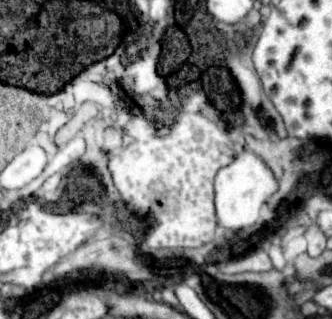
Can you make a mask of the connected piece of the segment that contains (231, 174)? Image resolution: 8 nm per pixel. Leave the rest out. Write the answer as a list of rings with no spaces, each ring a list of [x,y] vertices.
[[[244,151],[240,153],[228,167],[222,167],[216,175],[216,217],[218,223],[224,229],[230,229],[234,233],[250,227],[256,223],[262,205],[272,197],[274,191],[278,191],[278,183],[274,179],[272,169],[264,163],[262,157],[256,153]]]

